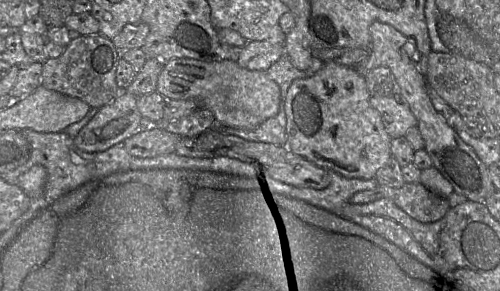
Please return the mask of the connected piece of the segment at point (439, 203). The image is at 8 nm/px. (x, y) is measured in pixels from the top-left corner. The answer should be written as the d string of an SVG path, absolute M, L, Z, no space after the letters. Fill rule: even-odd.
M405 183L399 188L377 185L373 189L356 192L350 201L353 204L369 203L388 198L413 219L429 223L443 218L451 208L447 198L441 197L421 183Z

